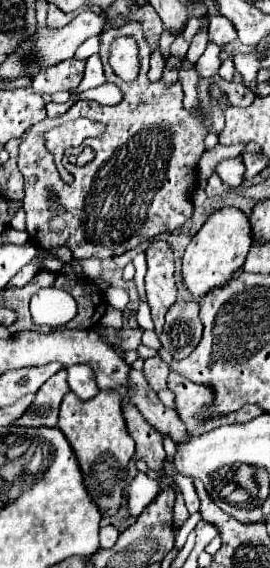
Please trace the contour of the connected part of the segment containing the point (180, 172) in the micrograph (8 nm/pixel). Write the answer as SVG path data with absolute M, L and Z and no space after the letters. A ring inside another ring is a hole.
M138 21L126 23L122 27L104 29L100 35L100 57L104 65L104 75L108 83L114 83L124 99L118 105L100 105L98 101L76 101L62 117L44 119L32 125L20 143L18 167L24 175L24 211L26 211L26 233L30 241L40 247L68 245L74 251L74 259L80 257L114 257L122 255L140 243L182 227L194 213L192 193L198 189L198 159L202 157L202 141L214 131L222 133L224 119L214 119L214 105L208 97L208 85L214 81L228 91L228 97L236 105L250 105L254 93L244 85L234 81L224 81L220 75L198 79L198 99L202 105L186 109L182 105L182 85L180 81L166 85L164 79L150 81L146 77L150 65L150 47ZM132 35L138 41L142 71L134 83L120 83L112 73L108 62L110 43L114 37ZM92 115L94 121L108 125L108 131L100 137L100 179L76 181L66 185L56 171L54 157L44 145L44 133L56 125L62 125L74 117ZM48 189L60 197L66 215L52 217L48 211Z

